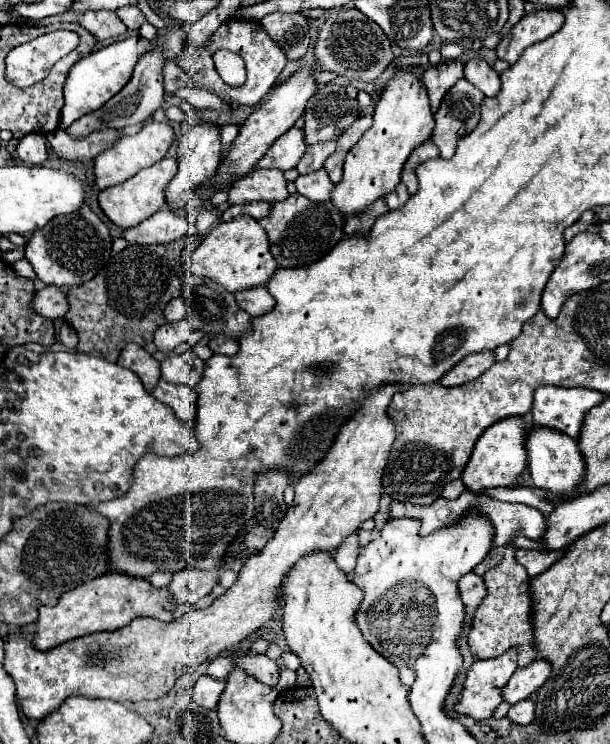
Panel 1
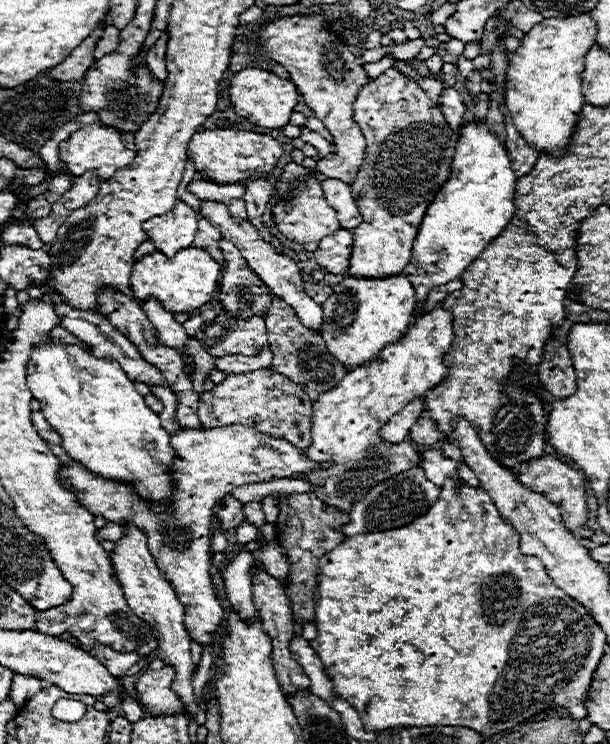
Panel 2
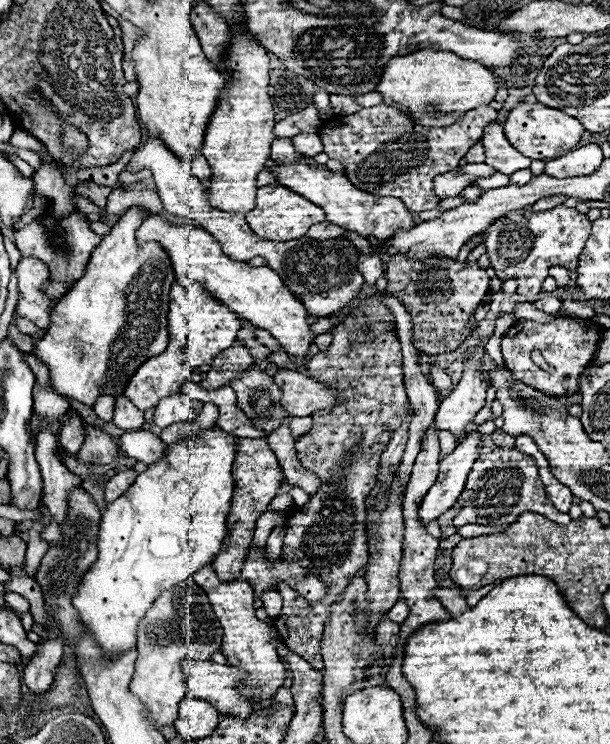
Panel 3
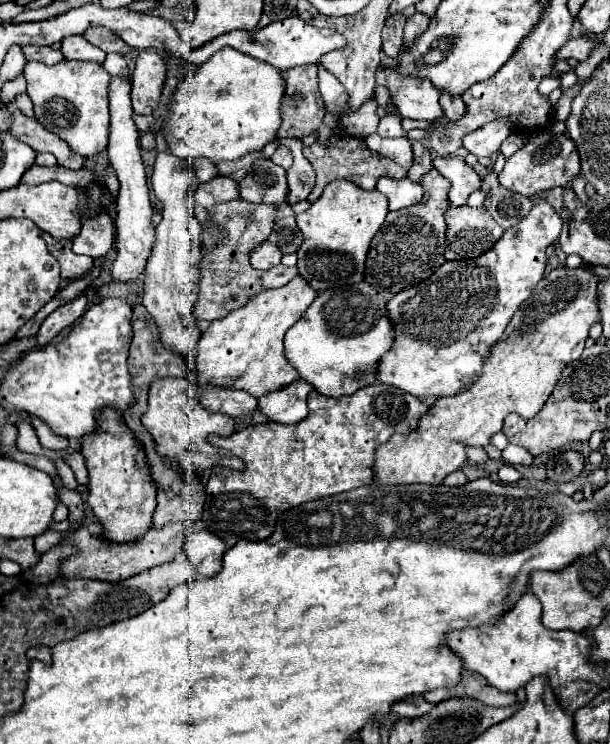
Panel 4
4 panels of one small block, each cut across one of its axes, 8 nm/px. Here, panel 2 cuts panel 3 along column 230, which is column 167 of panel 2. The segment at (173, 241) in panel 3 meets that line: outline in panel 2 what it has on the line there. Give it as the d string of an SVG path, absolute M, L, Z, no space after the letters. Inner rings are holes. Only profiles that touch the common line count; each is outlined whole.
M184 248L174 258L166 258L160 252L152 252L138 260L130 274L130 286L136 300L156 298L168 312L196 312L200 306L208 304L218 292L220 264L210 258L204 250Z

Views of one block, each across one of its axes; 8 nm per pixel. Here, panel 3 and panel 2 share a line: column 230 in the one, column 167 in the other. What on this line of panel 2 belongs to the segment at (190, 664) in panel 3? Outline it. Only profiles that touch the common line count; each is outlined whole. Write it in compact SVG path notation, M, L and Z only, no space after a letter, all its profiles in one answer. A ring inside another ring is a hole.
M164 666L160 670L146 670L136 682L136 698L144 712L152 716L168 716L182 712L180 698L170 690L174 670Z

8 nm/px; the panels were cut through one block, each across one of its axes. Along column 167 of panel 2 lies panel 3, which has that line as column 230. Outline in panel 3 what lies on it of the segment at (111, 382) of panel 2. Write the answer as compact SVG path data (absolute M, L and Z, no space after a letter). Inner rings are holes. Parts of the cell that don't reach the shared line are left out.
M214 426L190 436L184 446L186 452L182 452L182 440L166 444L164 456L140 472L126 494L106 506L98 534L98 560L72 598L72 604L80 612L80 620L84 620L84 626L106 654L116 656L118 652L132 648L136 644L138 620L144 616L146 608L150 608L150 602L154 602L162 590L188 580L190 572L218 556L218 548L226 536L226 516L230 514L234 492L232 464L236 440L238 438L232 432Z

